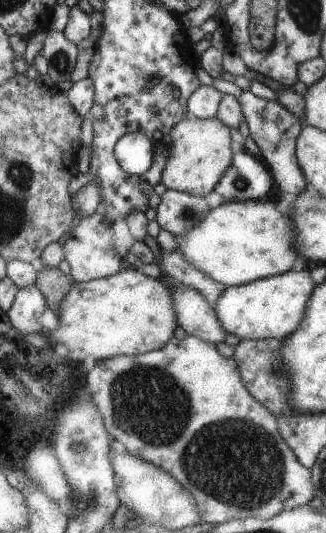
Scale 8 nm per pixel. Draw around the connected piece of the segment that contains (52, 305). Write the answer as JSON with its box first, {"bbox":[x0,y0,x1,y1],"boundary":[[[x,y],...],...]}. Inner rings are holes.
{"bbox":[36,266,72,315],"boundary":[[[38,266],[36,286],[45,296],[48,308],[55,315],[59,315],[59,304],[61,304],[63,296],[69,292],[69,286],[72,282],[71,277],[66,277],[58,267]]]}

